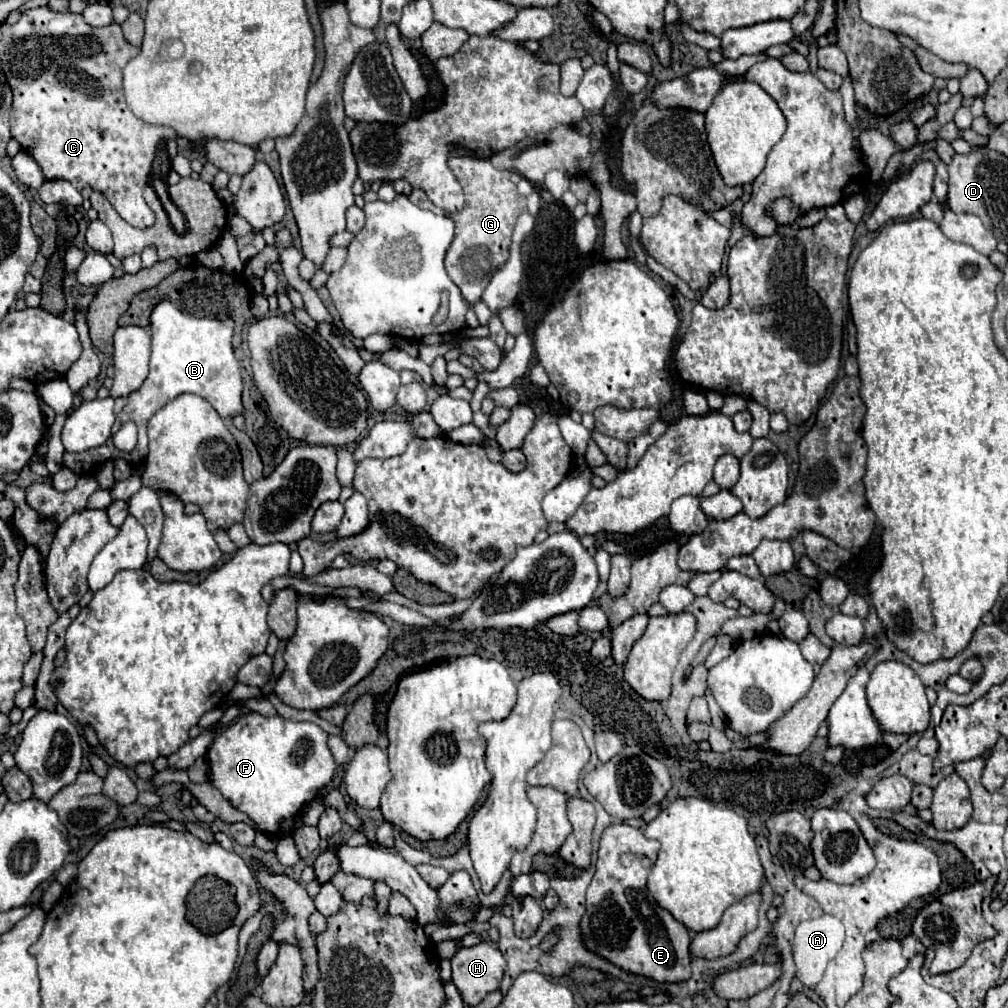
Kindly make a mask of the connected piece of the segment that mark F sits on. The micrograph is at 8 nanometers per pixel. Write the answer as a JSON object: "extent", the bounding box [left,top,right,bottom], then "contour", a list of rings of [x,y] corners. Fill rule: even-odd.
{"extent":[208,712,336,834],"contour":[[[250,712],[246,716],[236,718],[214,738],[208,750],[210,782],[236,810],[248,814],[256,822],[258,830],[274,834],[284,820],[298,816],[302,808],[310,804],[316,798],[316,794],[332,780],[336,762],[328,750],[326,740],[328,734],[314,722],[292,722],[280,716],[266,718],[258,712]]]}

